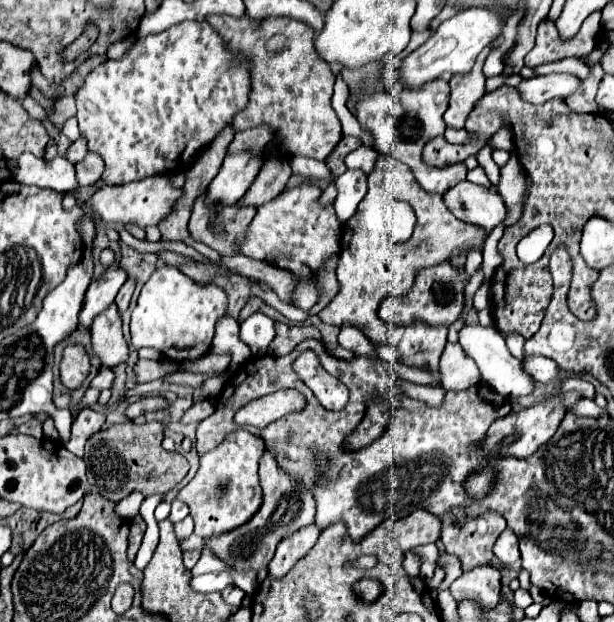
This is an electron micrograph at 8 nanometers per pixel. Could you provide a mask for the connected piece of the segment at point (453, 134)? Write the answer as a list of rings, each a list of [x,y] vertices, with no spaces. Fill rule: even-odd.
[[[448,127],[446,133],[444,133],[444,139],[448,143],[468,143],[470,139],[474,139],[472,133],[468,133],[466,129],[454,129],[454,127]]]

